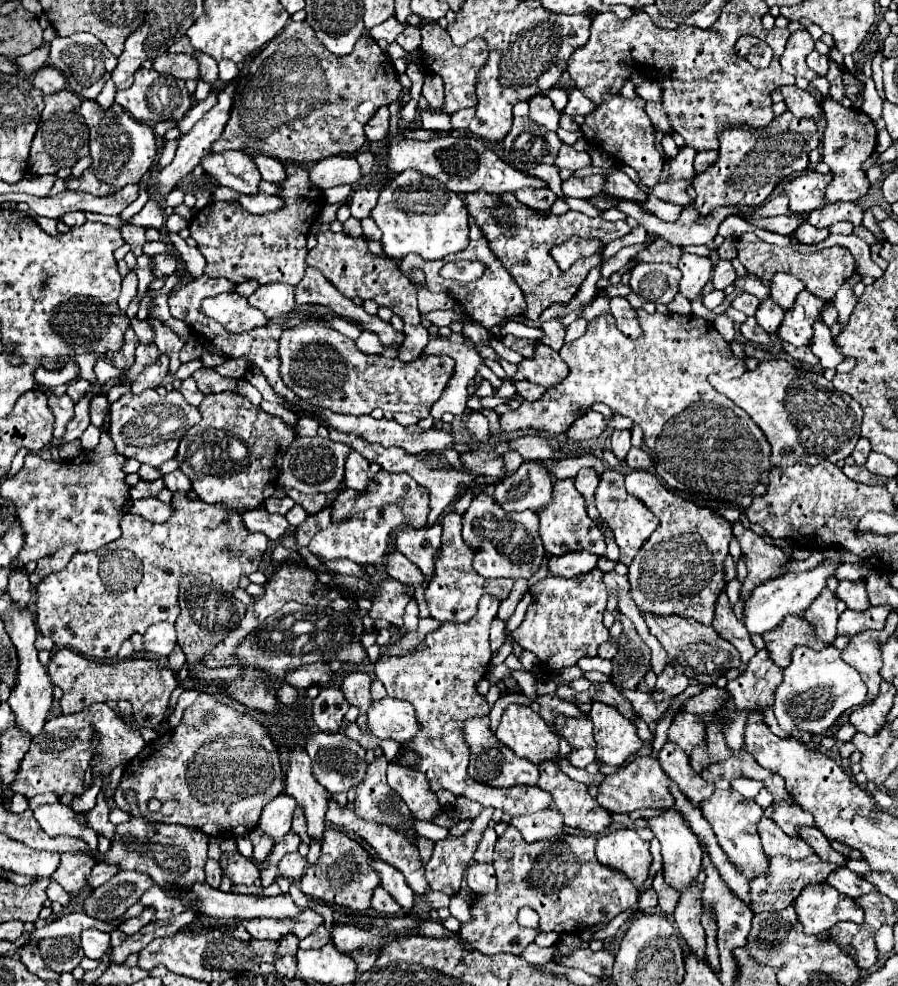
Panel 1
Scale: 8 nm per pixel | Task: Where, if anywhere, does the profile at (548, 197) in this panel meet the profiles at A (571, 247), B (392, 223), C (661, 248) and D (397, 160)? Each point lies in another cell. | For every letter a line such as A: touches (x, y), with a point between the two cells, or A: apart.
A: apart
B: apart
C: apart
D: touches (531, 187)

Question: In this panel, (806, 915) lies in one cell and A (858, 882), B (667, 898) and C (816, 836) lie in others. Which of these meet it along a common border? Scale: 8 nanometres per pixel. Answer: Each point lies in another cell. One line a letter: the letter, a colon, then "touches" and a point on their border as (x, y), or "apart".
A: touches (838, 890)
B: apart
C: apart

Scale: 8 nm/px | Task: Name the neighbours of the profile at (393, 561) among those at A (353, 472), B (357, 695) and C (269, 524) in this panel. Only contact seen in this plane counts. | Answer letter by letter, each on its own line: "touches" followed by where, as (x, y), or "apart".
A: apart
B: apart
C: apart

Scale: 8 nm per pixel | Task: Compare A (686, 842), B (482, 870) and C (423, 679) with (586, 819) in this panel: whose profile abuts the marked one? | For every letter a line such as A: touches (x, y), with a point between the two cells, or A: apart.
A: apart
B: apart
C: touches (546, 791)

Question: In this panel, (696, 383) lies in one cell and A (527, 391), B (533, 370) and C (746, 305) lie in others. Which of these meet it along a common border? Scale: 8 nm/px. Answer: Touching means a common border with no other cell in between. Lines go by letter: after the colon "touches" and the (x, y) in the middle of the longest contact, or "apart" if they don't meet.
A: touches (535, 400)
B: touches (566, 375)
C: apart

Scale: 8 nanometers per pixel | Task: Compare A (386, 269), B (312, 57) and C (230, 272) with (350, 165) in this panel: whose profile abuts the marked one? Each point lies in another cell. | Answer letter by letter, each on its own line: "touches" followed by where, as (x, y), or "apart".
A: apart
B: touches (331, 155)
C: touches (312, 181)

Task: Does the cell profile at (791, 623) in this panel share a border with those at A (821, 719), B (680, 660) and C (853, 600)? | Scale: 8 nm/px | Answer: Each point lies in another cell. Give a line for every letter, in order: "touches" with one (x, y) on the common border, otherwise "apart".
A: touches (802, 645)
B: apart
C: apart

